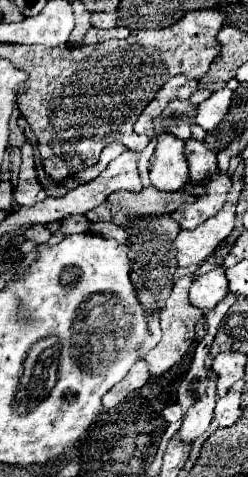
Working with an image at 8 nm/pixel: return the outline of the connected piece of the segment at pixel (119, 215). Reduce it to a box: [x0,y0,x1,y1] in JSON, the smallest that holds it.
[86,186,196,226]

